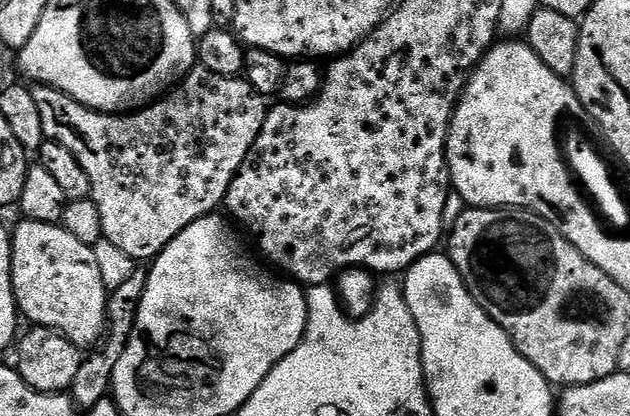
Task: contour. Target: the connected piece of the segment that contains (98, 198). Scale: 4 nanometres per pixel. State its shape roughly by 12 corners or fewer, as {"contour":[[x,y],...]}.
{"contour":[[194,67],[124,115],[34,84],[104,240],[152,262],[222,208],[267,112]]}

